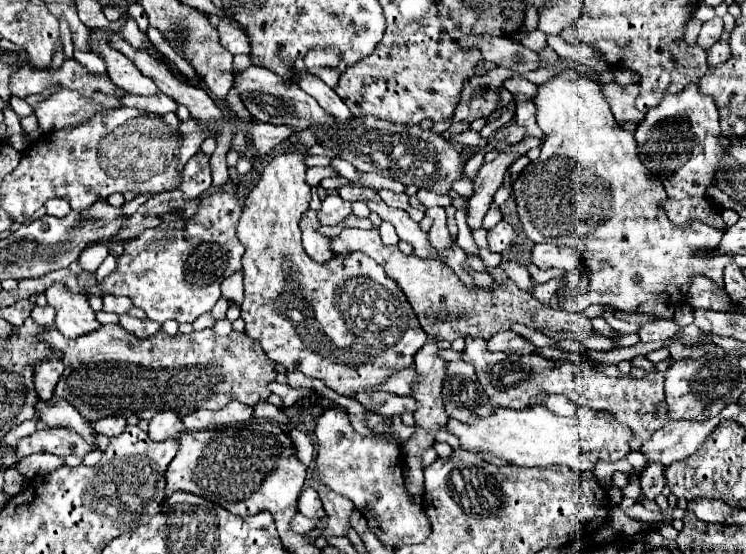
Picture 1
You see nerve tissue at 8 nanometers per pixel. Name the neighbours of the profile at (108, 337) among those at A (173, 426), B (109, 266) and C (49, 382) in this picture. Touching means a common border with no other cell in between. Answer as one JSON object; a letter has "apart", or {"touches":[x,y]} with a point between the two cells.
{"A":{"touches":[164,411]},"B":"apart","C":{"touches":[59,378]}}

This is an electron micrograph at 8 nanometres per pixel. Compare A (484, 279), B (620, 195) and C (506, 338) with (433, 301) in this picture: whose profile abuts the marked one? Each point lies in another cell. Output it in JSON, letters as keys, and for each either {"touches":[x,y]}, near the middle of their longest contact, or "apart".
{"A":{"touches":[484,287]},"B":{"touches":[567,311]},"C":{"touches":[492,336]}}

